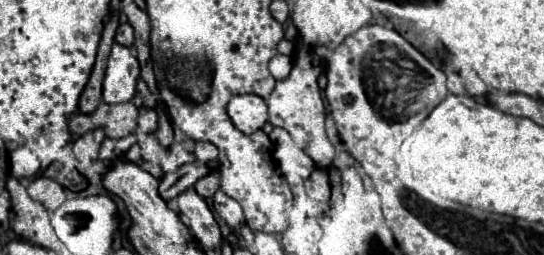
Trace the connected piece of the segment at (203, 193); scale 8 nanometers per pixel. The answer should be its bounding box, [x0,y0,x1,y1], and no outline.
[194,167,220,199]

